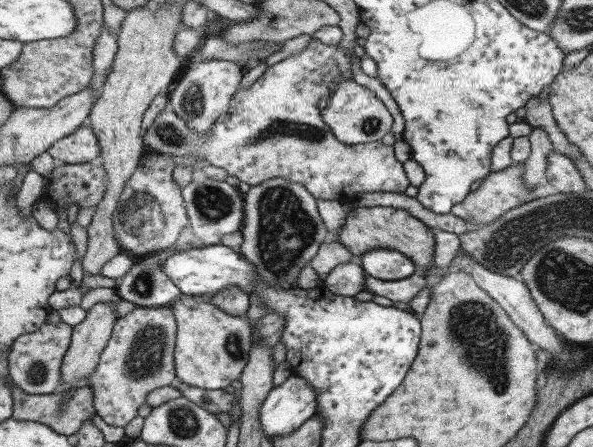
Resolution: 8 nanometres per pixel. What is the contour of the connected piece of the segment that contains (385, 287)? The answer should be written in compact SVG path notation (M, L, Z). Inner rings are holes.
M364 273L363 279L363 290L373 295L384 296L384 298L388 298L391 301L405 302L407 304L426 284L424 276L421 277L413 274L405 279L385 281L375 279Z

